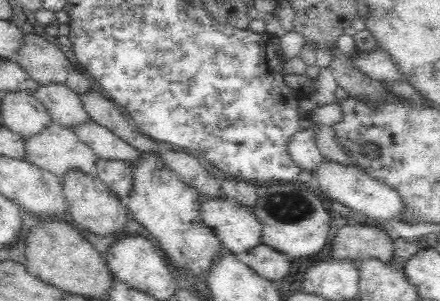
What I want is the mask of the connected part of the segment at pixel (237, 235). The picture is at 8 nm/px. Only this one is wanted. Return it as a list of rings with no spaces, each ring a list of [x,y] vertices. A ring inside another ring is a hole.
[[[226,196],[203,197],[199,207],[202,221],[219,239],[219,251],[246,253],[261,241],[261,223],[251,206]]]

